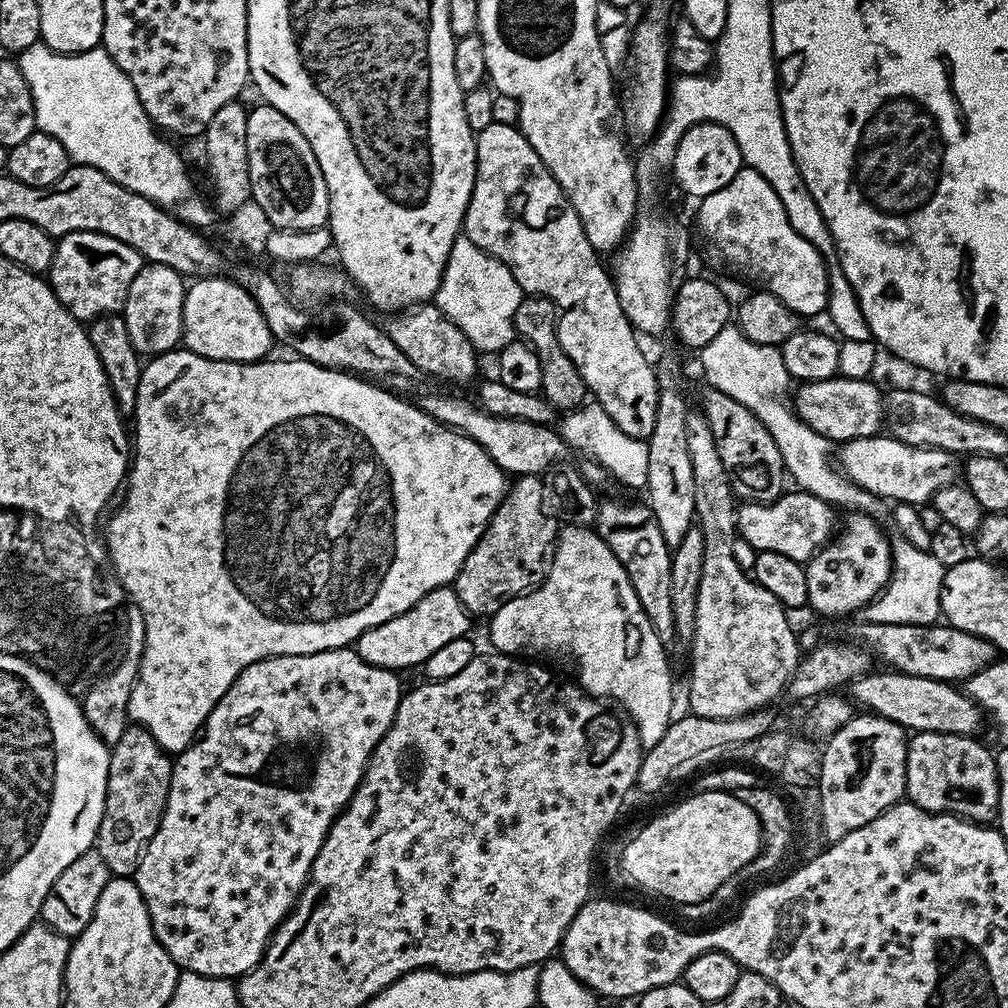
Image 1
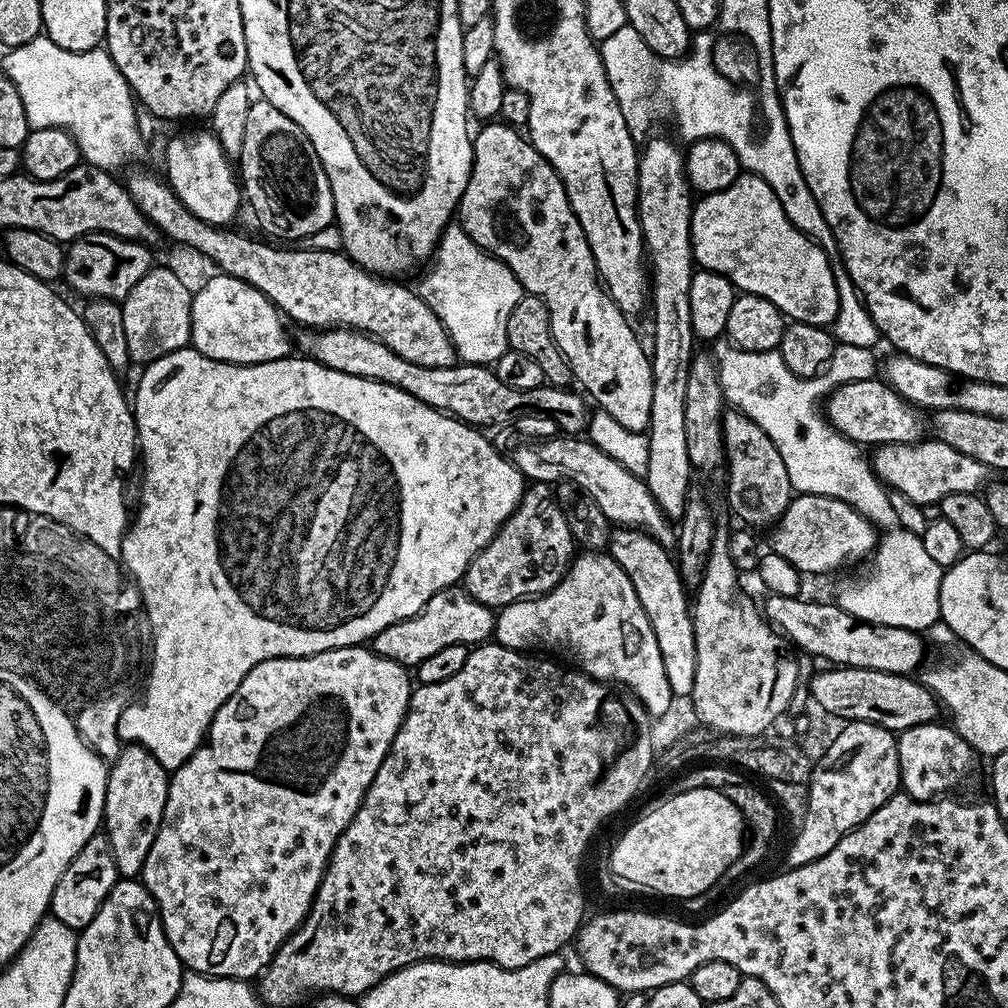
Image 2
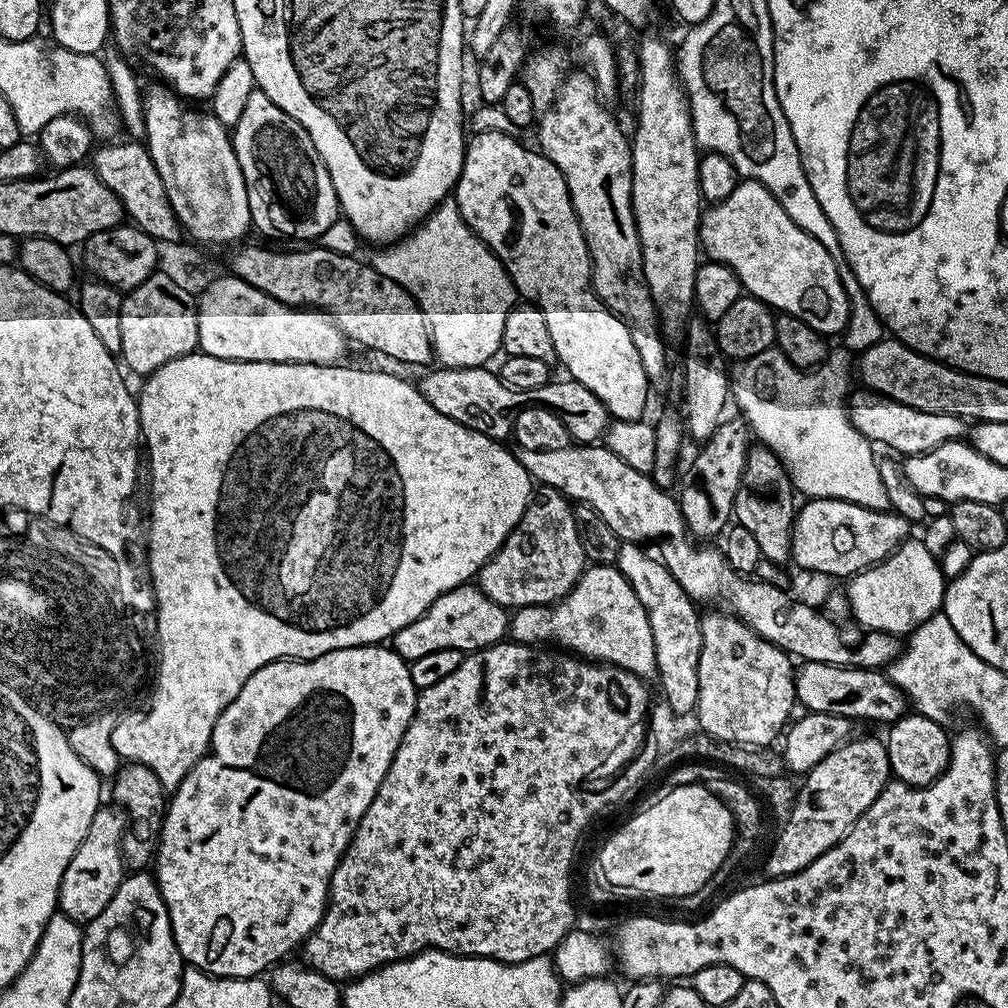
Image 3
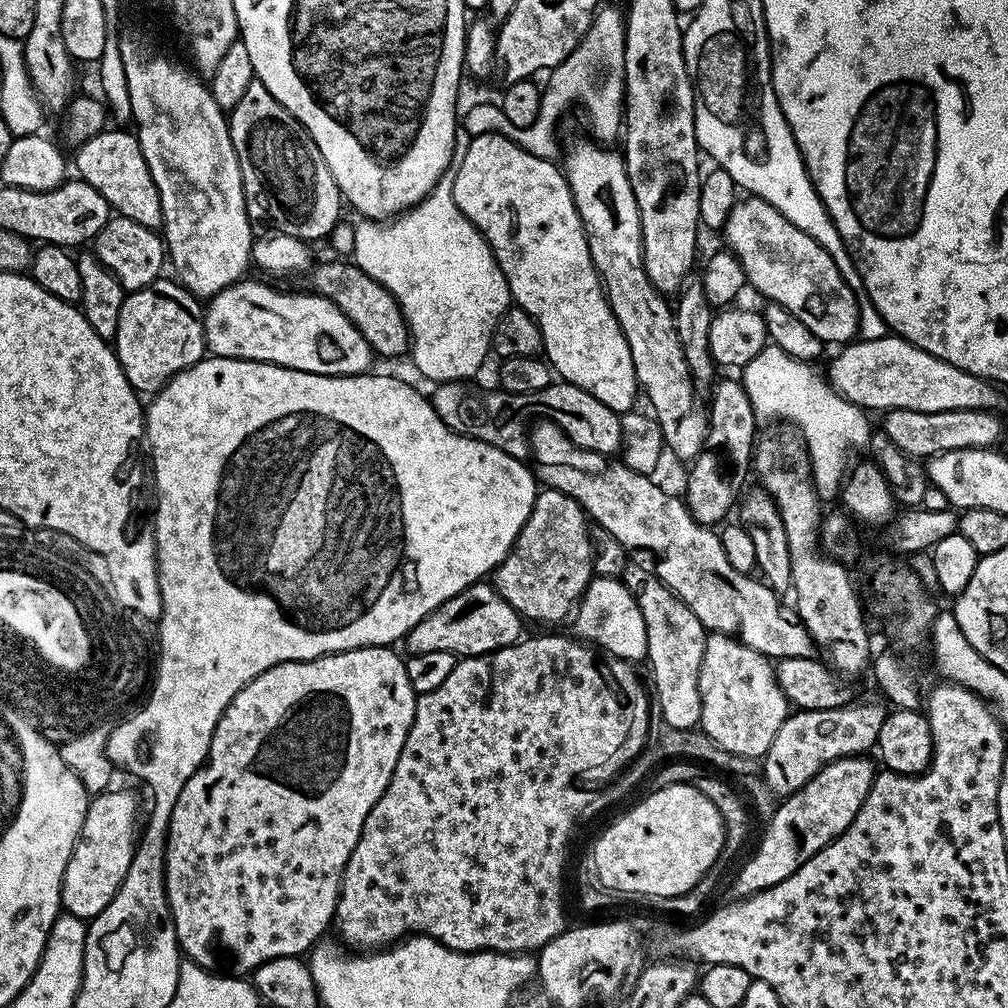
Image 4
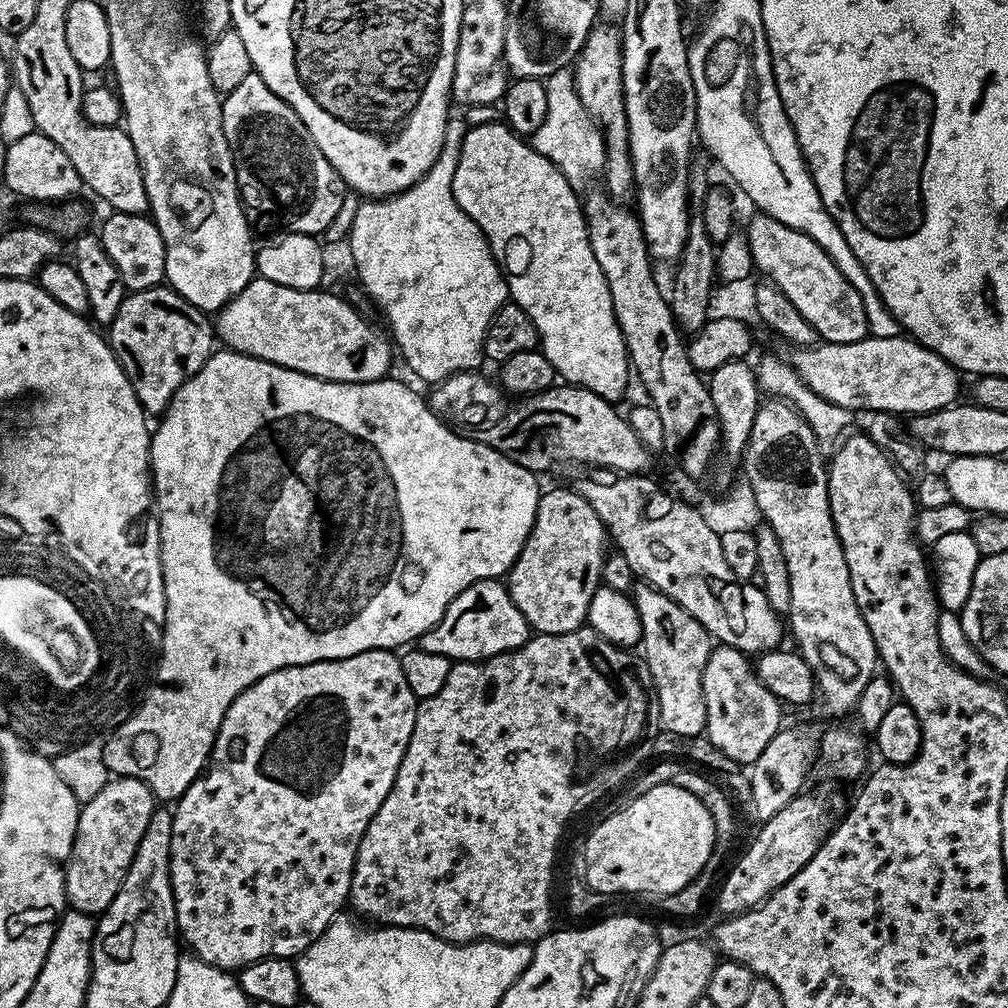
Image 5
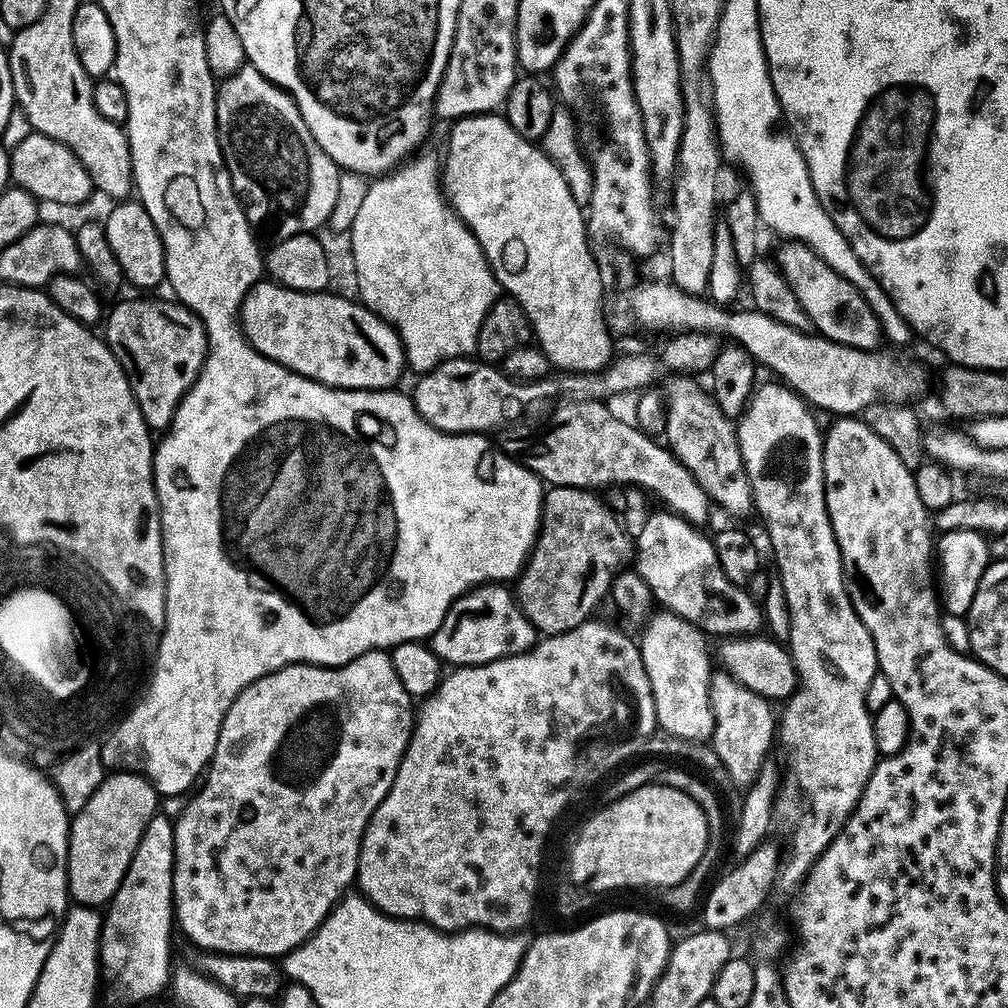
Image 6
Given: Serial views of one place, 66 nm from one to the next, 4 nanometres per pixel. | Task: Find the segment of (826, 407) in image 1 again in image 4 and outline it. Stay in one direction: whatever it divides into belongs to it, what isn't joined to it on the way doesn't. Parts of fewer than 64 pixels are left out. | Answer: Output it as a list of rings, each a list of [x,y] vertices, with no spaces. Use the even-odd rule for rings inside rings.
[[[893,408],[883,413],[882,430],[908,456],[931,458],[950,450],[967,448],[992,448],[1000,440],[1004,428],[1000,425],[996,412],[982,410],[942,410],[923,412],[922,410],[898,410]]]

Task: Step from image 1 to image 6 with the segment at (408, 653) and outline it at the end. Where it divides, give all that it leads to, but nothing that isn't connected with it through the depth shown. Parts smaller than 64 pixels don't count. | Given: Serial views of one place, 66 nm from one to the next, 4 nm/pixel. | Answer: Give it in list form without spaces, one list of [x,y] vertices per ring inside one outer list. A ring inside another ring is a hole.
[[[496,582],[481,584],[454,601],[430,638],[431,650],[440,661],[448,666],[485,664],[524,652],[536,643],[536,627],[524,617],[515,595],[504,588]]]

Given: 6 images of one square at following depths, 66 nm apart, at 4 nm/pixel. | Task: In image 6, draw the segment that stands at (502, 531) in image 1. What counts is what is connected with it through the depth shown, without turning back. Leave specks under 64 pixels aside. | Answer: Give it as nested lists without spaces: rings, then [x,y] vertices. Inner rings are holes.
[[[570,486],[549,487],[544,493],[540,531],[514,584],[524,617],[544,636],[562,634],[589,619],[611,593],[616,574],[633,563],[634,541],[628,529],[596,496],[595,491]]]

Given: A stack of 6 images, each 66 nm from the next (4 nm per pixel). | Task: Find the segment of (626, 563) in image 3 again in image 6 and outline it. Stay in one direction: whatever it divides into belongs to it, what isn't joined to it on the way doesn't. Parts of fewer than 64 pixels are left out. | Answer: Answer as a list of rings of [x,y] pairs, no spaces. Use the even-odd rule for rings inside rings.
[[[667,610],[653,611],[639,633],[642,666],[646,666],[646,678],[650,678],[654,694],[656,723],[667,735],[711,741],[714,710],[710,706],[710,686],[714,660],[708,657],[708,640],[696,625]]]

